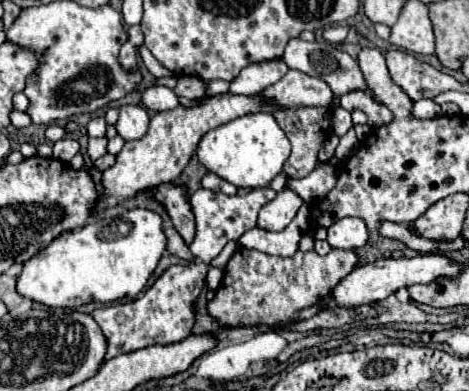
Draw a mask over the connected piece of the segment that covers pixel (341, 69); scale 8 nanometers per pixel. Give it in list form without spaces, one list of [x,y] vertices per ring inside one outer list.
[[[294,38],[288,42],[282,60],[288,64],[288,68],[294,68],[294,70],[300,70],[308,76],[316,76],[316,78],[324,80],[336,96],[344,96],[348,92],[362,90],[372,98],[372,92],[366,84],[366,78],[358,68],[358,62],[352,60],[346,52],[334,48],[330,42],[304,42],[302,38]]]

